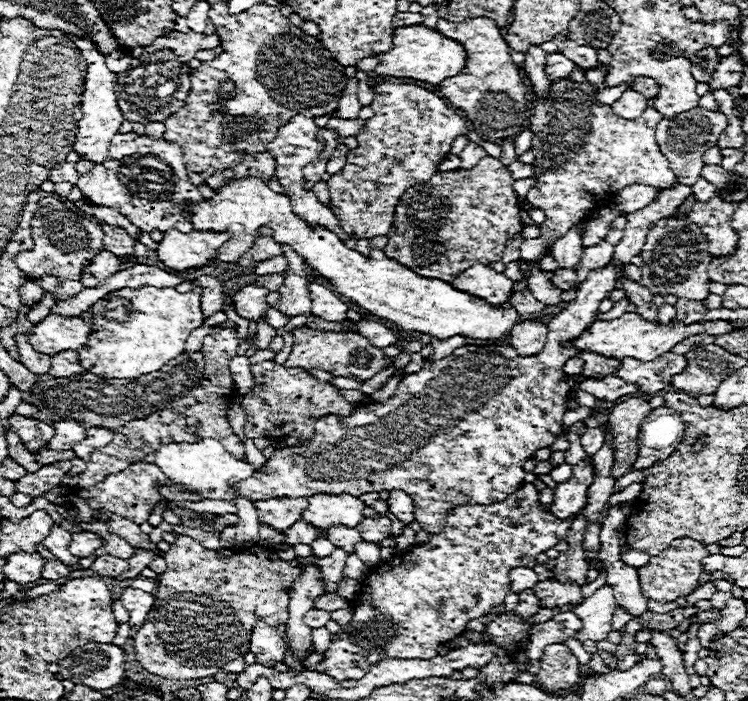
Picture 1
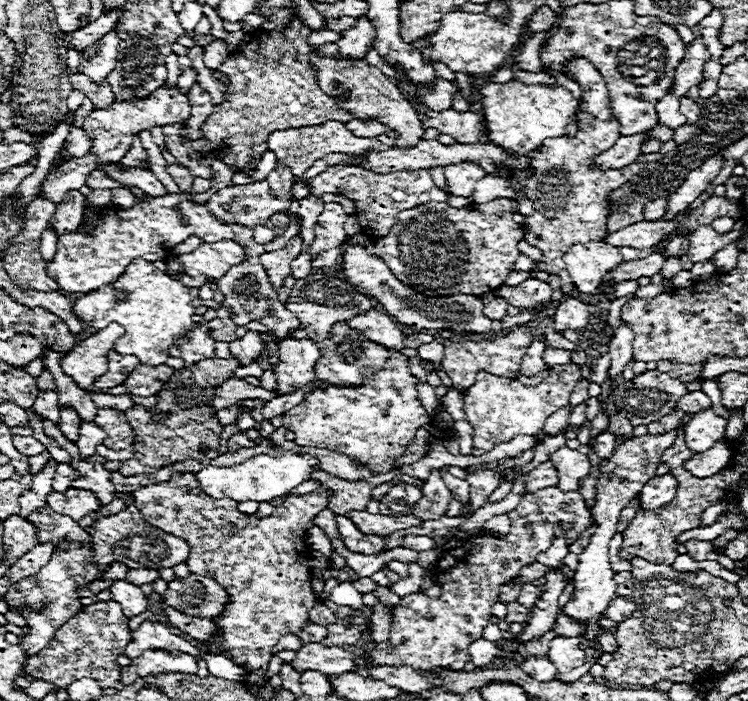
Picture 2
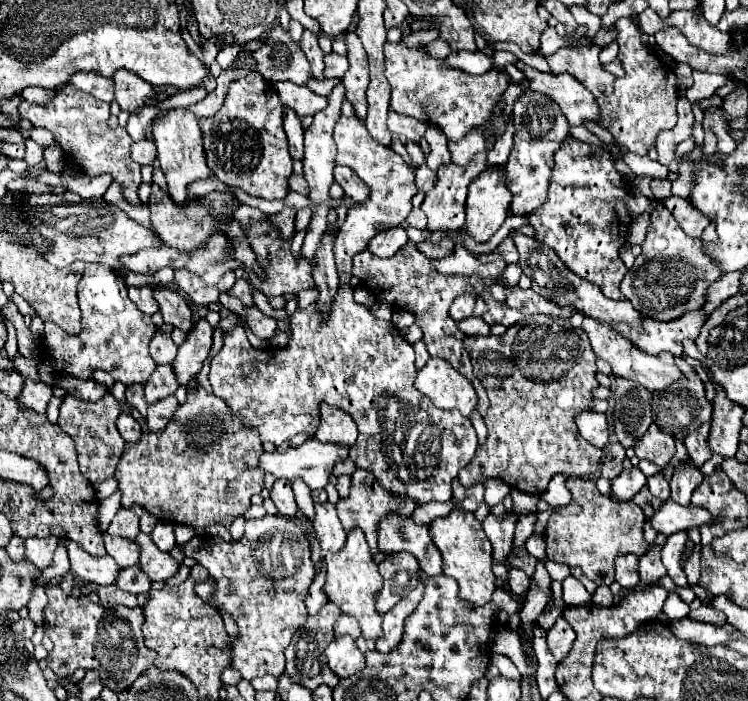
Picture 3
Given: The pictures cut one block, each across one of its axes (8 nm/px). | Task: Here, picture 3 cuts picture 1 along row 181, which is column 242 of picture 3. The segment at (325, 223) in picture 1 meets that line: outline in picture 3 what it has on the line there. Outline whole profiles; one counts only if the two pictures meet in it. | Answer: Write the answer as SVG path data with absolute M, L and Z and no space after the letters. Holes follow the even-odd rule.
M236 280L236 284L230 288L230 292L228 292L230 296L234 296L234 298L238 298L244 306L254 306L254 300L252 300L252 290L250 290L250 284L248 284L248 280Z

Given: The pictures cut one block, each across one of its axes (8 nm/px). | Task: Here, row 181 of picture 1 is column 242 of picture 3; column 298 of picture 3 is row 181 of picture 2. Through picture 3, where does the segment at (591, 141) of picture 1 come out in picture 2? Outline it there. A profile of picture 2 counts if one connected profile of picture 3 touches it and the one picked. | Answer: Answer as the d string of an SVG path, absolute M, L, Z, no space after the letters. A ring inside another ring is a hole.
M572 60L568 64L570 74L576 78L580 88L586 92L588 102L580 102L580 116L578 116L578 128L580 132L576 138L564 138L564 140L544 140L542 148L532 152L532 172L522 178L520 192L546 208L534 208L532 216L524 216L524 228L526 228L526 242L530 246L536 246L542 250L542 260L538 264L540 270L548 274L556 274L562 280L562 294L572 294L576 290L576 284L564 270L564 254L574 244L586 244L596 242L604 238L606 230L606 216L608 216L608 200L606 194L612 188L620 188L620 184L626 184L636 172L640 172L640 166L644 164L632 164L624 166L620 170L608 170L600 172L598 168L592 168L588 164L588 156L596 156L600 152L606 152L616 144L620 138L620 124L612 116L608 92L604 78L600 72L588 62L588 60Z

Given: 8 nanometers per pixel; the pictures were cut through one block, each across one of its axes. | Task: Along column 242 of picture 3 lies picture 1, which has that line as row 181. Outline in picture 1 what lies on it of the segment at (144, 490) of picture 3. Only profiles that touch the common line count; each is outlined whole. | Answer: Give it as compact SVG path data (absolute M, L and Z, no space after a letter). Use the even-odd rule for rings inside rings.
M486 156L480 164L468 172L464 170L450 170L450 172L436 172L432 180L424 184L416 184L416 188L408 188L400 198L400 204L394 212L392 230L386 234L388 244L384 252L392 256L392 260L400 260L406 268L412 268L418 276L424 278L438 278L452 282L458 274L468 270L472 264L490 264L502 258L506 242L514 236L514 232L522 232L520 220L520 206L518 196L512 188L514 180L506 168L500 168L500 160Z

